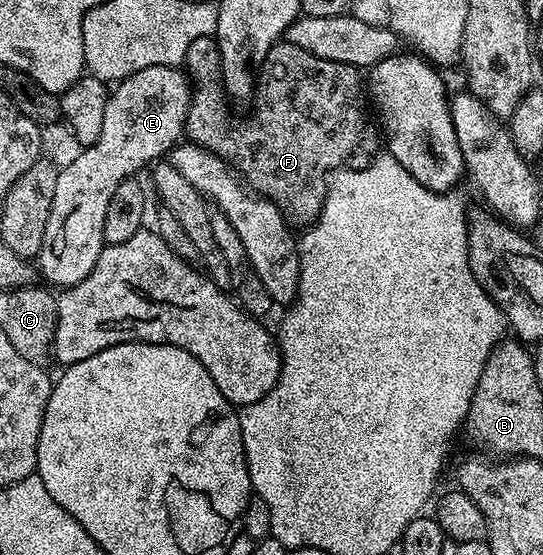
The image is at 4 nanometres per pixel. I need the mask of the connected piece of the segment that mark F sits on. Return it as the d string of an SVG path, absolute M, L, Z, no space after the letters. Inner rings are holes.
M214 36L197 38L192 42L184 68L192 85L185 139L216 154L229 164L242 177L246 187L274 203L291 226L309 226L318 219L324 206L328 181L335 172L347 168L363 168L379 155L380 128L368 103L363 73L344 62L328 62L328 58L316 58L316 54L308 54L308 50L300 50L300 46L285 42L274 44L272 50L268 50L268 58L258 74L258 87L254 90L252 101L254 113L250 120L234 120L230 113L232 104L222 84L220 54Z

